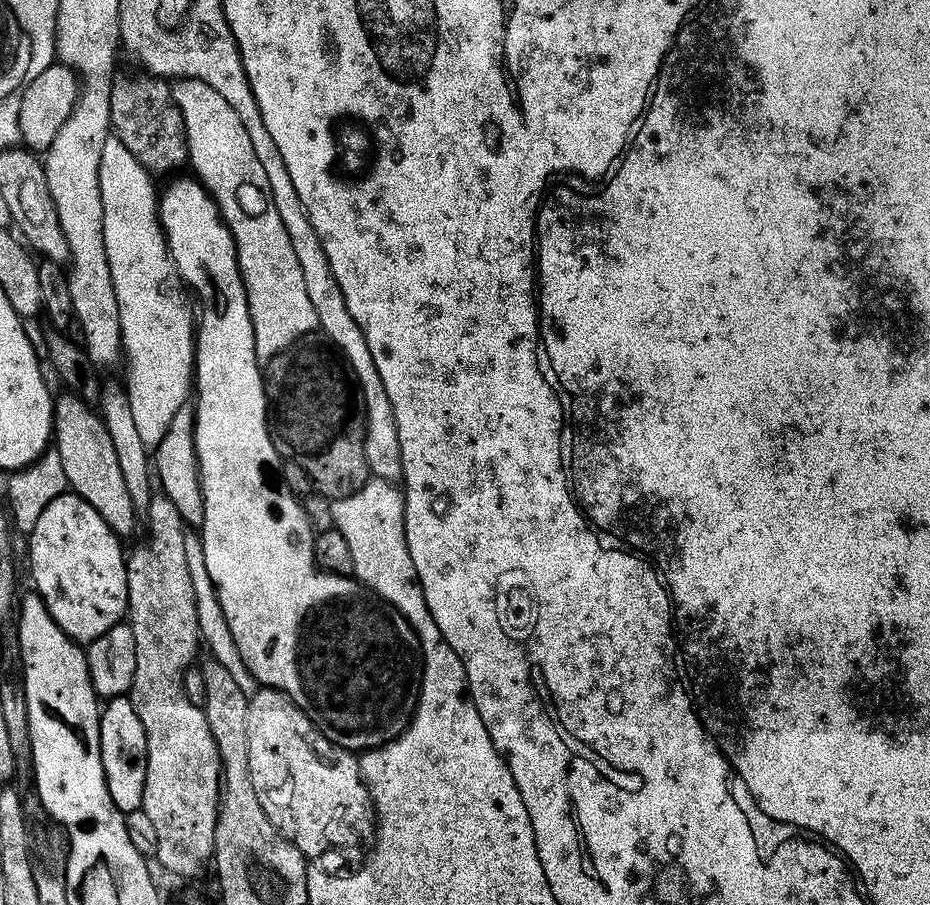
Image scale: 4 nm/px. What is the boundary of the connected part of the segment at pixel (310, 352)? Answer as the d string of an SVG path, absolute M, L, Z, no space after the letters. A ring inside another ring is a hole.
M319 330L307 332L305 336L293 342L289 348L283 348L277 356L273 356L271 360L267 361L262 375L264 377L264 396L268 400L268 433L278 455L285 461L293 460L312 479L312 484L316 487L313 489L329 501L340 500L342 497L358 491L370 479L368 463L366 462L366 450L364 449L364 421L366 417L364 414L364 399L360 396L360 383L356 381L356 375L352 372L352 367L348 364L343 352L323 332Z

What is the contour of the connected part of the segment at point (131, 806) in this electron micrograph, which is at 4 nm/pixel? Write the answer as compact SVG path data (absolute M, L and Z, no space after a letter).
M127 695L111 697L100 710L100 753L102 770L106 778L106 790L120 812L133 812L141 808L142 790L146 786L146 730L142 730L142 718L134 710Z

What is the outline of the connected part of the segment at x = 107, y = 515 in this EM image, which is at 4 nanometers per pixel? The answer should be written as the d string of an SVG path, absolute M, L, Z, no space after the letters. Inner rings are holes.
M75 394L55 397L52 406L52 435L54 449L62 460L62 467L68 479L68 488L82 497L121 538L127 538L136 528L137 514L130 502L122 470L118 467L118 454L114 442L106 430L104 420L94 411L93 405L80 400Z

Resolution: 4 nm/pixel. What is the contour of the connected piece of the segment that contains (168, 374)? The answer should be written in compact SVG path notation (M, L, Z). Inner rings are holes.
M110 138L102 146L102 162L98 170L98 186L102 198L102 234L106 246L106 262L110 262L110 278L114 282L114 298L118 298L118 318L122 334L122 360L128 363L126 391L130 411L138 426L142 442L156 446L170 428L178 408L190 400L194 388L194 361L196 338L194 335L194 312L188 309L188 296L184 293L180 273L168 254L168 242L158 219L158 192L152 189L153 177L122 146L122 142Z

